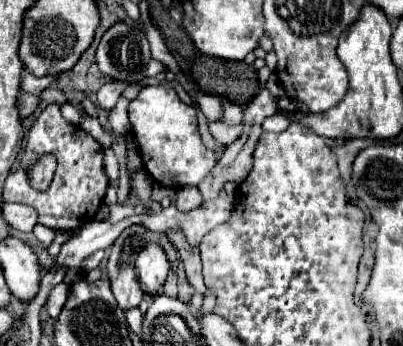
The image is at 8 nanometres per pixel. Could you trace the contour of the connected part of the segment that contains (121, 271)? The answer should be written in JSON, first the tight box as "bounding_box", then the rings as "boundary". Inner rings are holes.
{"bounding_box":[108,225,148,309],"boundary":[[[132,225],[114,241],[110,257],[108,257],[108,275],[112,283],[112,291],[116,295],[116,301],[120,303],[120,309],[138,307],[144,299],[144,291],[138,285],[134,263],[138,259],[138,253],[146,245],[144,233],[148,229],[144,225]]]}

